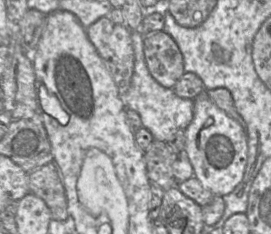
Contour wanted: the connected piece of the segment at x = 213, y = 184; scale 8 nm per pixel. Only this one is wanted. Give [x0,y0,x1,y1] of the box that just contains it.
[185,91,248,196]

